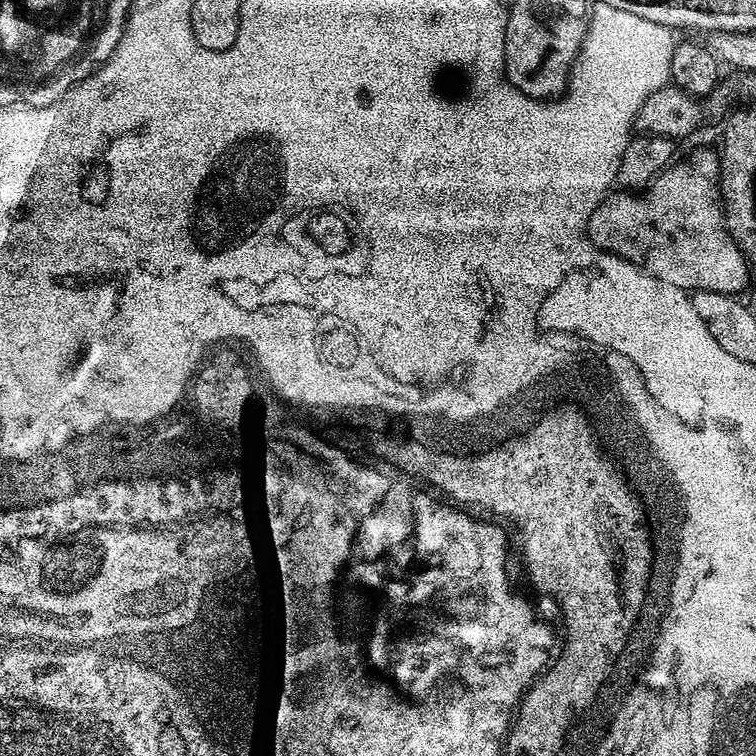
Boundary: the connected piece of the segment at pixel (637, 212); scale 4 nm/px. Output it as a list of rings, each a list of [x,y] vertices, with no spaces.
[[[715,147],[700,148],[690,153],[688,160],[679,160],[663,168],[647,187],[616,190],[605,196],[588,219],[588,239],[600,251],[631,260],[639,264],[649,276],[670,282],[670,286],[736,296],[748,284],[750,267],[747,257],[740,252],[724,226],[720,196],[721,153]]]

